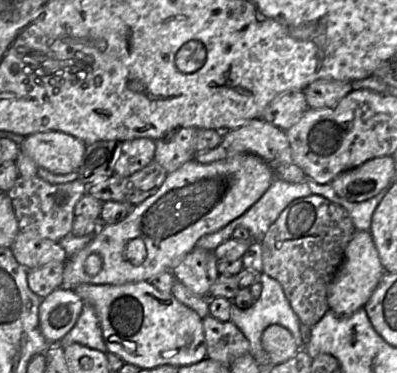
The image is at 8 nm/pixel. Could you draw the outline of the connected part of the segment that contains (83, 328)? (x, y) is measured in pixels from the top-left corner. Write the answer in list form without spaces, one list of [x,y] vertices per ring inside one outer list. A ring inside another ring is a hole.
[[[89,303],[83,304],[82,312],[76,324],[57,345],[63,347],[72,343],[79,343],[102,353],[107,352],[97,315]]]

